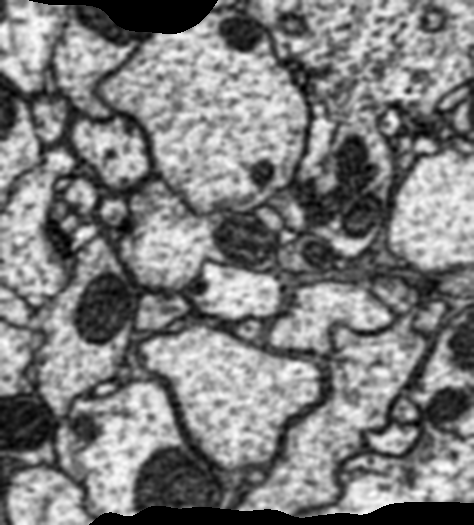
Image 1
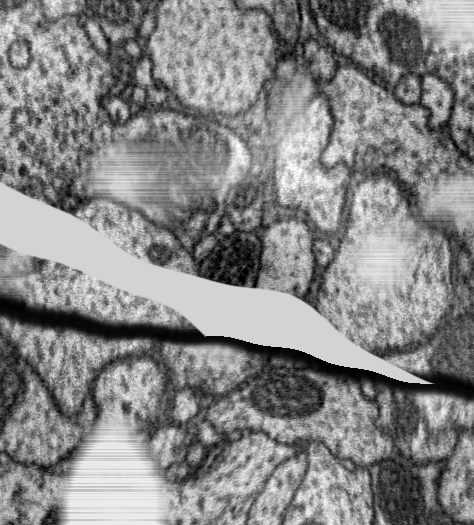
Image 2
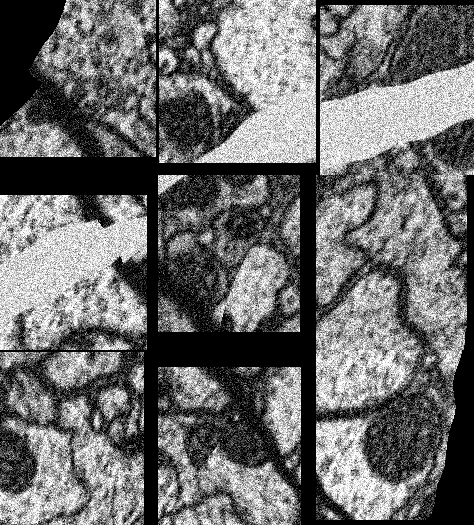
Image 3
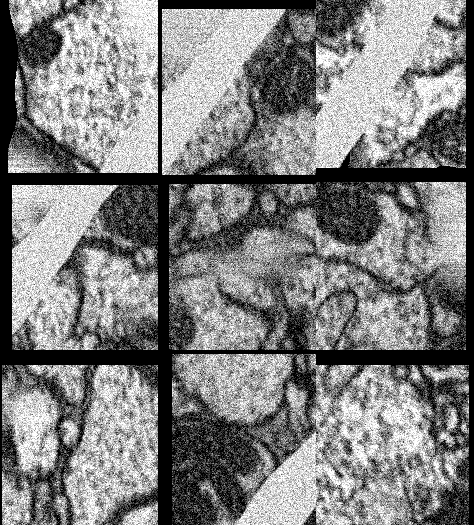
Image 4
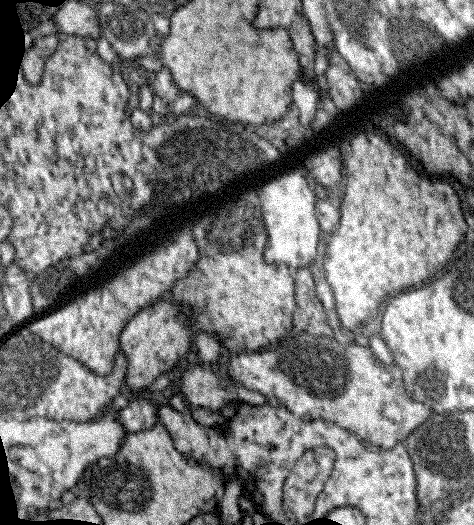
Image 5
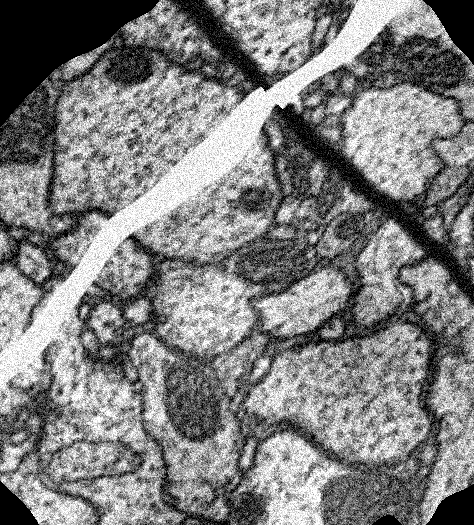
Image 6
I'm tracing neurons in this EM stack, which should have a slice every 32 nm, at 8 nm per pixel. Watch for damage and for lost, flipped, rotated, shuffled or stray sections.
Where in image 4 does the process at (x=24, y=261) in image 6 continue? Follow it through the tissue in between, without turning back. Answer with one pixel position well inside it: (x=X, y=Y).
(x=194, y=263)

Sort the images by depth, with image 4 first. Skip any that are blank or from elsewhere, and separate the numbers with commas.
4, 5, 6, 2, 1, 3

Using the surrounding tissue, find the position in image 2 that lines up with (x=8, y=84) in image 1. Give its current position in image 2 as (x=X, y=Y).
(x=52, y=513)

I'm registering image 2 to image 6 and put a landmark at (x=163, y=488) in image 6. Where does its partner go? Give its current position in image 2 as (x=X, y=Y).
(x=335, y=460)

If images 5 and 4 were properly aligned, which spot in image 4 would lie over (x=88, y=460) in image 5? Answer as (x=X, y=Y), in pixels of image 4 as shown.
(x=431, y=112)

